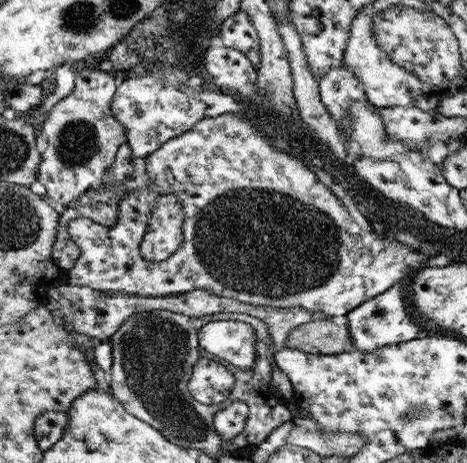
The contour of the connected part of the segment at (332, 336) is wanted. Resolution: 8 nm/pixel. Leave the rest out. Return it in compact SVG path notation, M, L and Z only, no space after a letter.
M322 319L297 326L286 339L285 348L304 350L312 354L337 355L353 351L355 346L347 325Z

